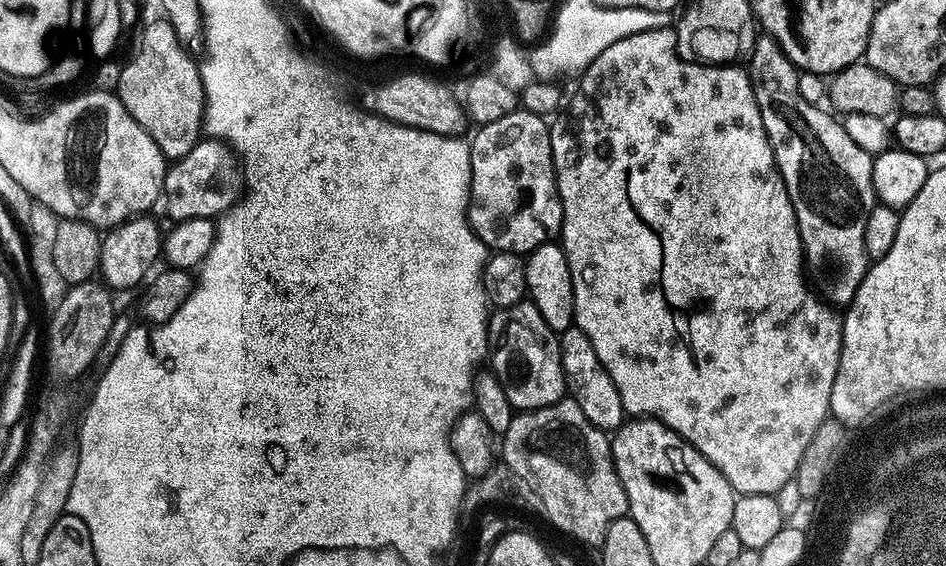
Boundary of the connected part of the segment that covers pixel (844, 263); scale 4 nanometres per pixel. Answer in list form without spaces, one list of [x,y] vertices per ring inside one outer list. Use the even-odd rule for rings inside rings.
[[[757,35],[754,50],[746,60],[746,71],[752,83],[754,98],[758,102],[758,110],[762,114],[762,126],[766,130],[776,165],[794,206],[800,245],[804,248],[811,283],[819,289],[827,303],[847,306],[852,303],[854,294],[870,267],[868,255],[864,253],[864,235],[866,218],[870,218],[870,210],[878,203],[872,181],[874,156],[862,150],[860,156],[852,156],[852,160],[848,160],[848,156],[844,156],[844,152],[848,152],[848,140],[844,140],[846,129],[840,132],[840,136],[836,136],[832,128],[820,128],[820,132],[824,132],[824,136],[820,136],[820,132],[812,132],[812,128],[808,128],[808,120],[800,120],[800,116],[796,116],[796,108],[792,108],[796,100],[792,100],[792,96],[796,96],[796,89],[802,86],[802,76],[773,36]]]

